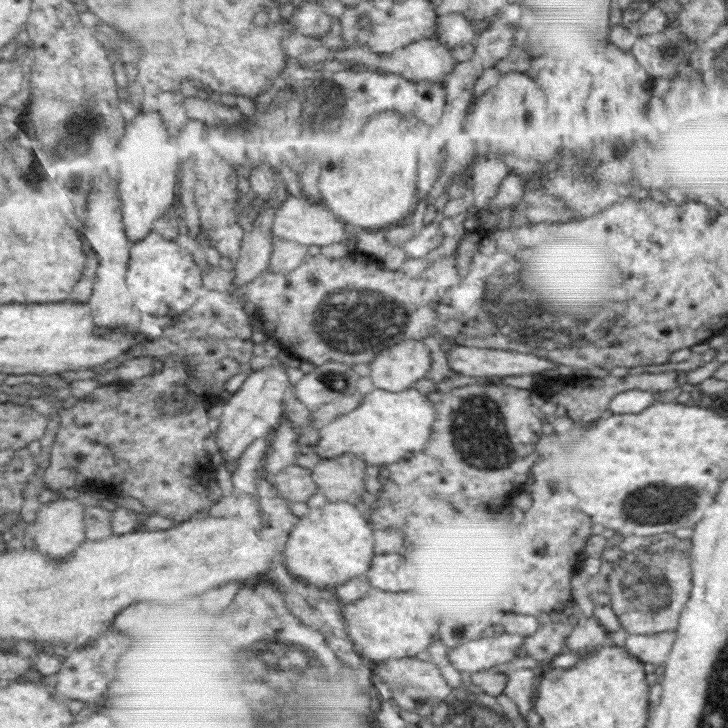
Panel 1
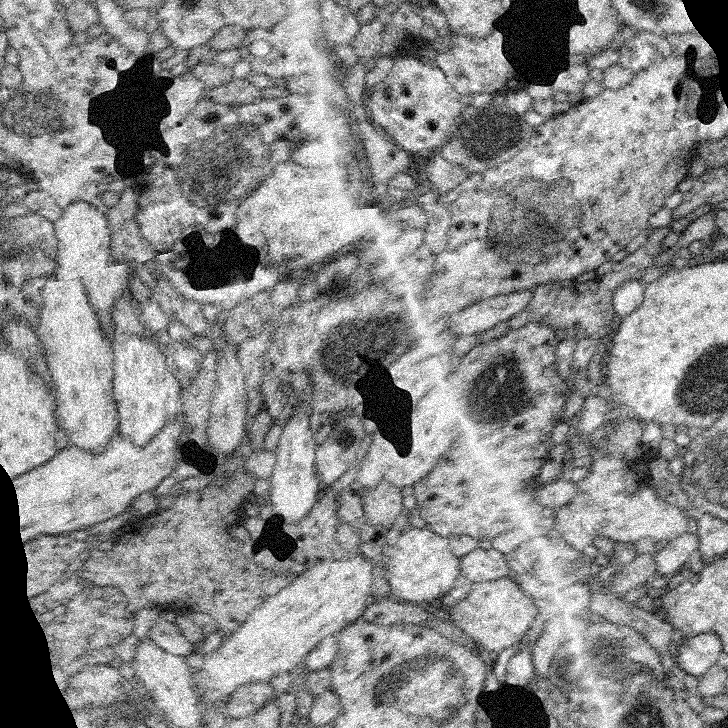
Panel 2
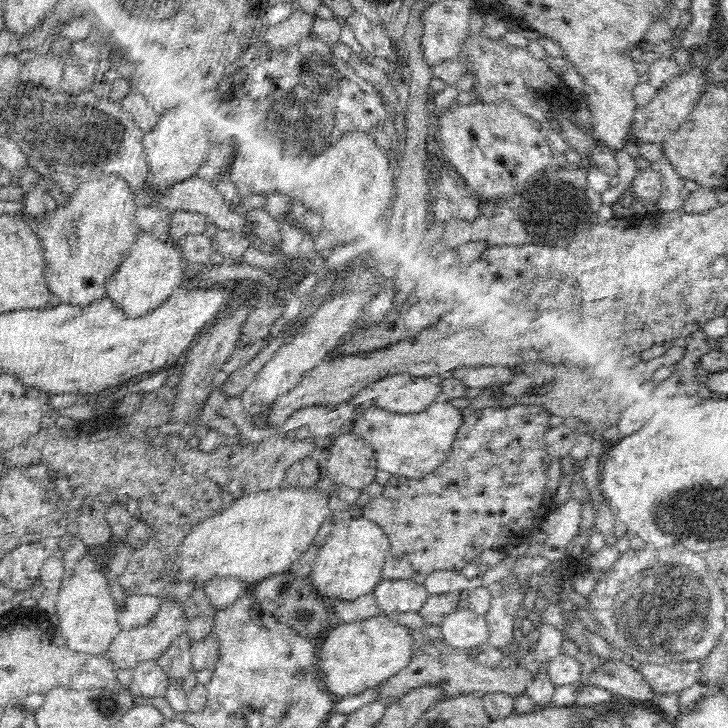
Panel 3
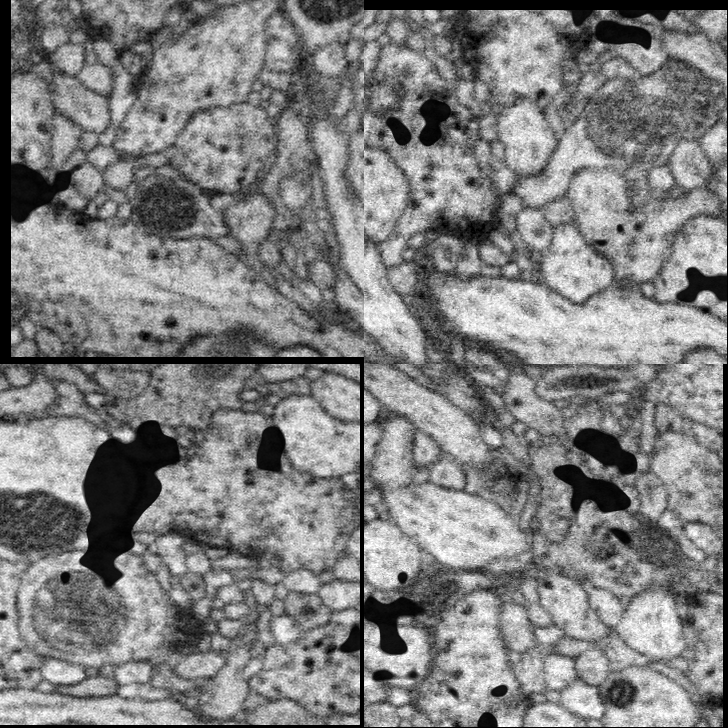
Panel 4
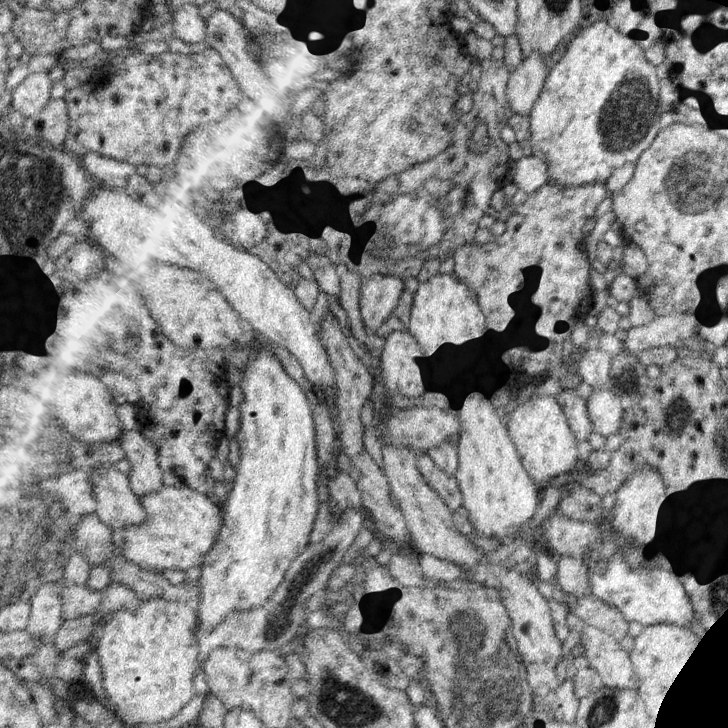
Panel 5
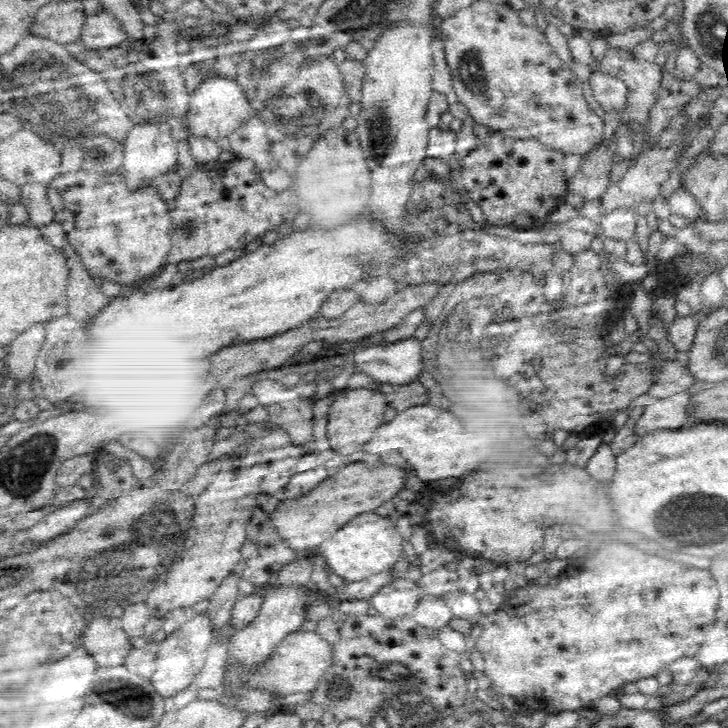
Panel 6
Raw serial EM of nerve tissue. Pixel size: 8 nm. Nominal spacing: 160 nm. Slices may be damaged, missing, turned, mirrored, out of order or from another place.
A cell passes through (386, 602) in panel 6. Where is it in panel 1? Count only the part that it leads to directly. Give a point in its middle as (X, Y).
(391, 572)

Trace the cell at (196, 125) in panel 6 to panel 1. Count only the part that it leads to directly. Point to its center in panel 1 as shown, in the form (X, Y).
(148, 181)

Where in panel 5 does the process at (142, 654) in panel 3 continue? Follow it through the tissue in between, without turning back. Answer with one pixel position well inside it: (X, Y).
(538, 641)

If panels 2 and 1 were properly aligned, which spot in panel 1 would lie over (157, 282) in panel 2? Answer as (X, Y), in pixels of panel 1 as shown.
(205, 203)

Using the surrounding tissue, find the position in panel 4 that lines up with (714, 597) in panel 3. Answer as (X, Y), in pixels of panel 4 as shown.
(24, 598)

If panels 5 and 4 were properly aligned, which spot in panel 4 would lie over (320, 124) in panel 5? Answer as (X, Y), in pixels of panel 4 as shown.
(163, 230)

